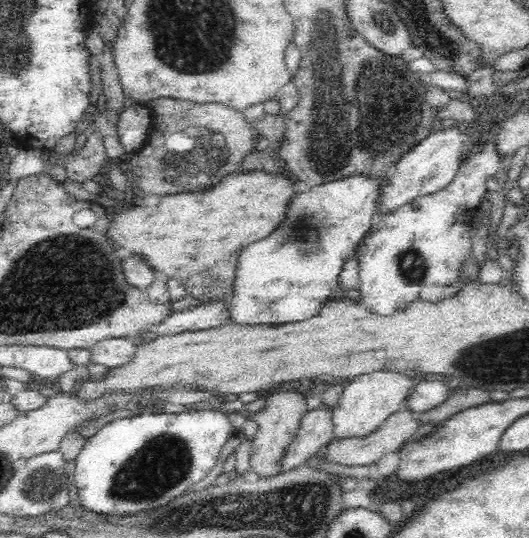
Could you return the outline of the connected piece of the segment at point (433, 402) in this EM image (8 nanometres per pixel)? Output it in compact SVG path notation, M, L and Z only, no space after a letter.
M423 378L416 380L415 387L409 394L404 407L410 407L414 413L420 415L444 405L454 390L444 380L426 381Z

